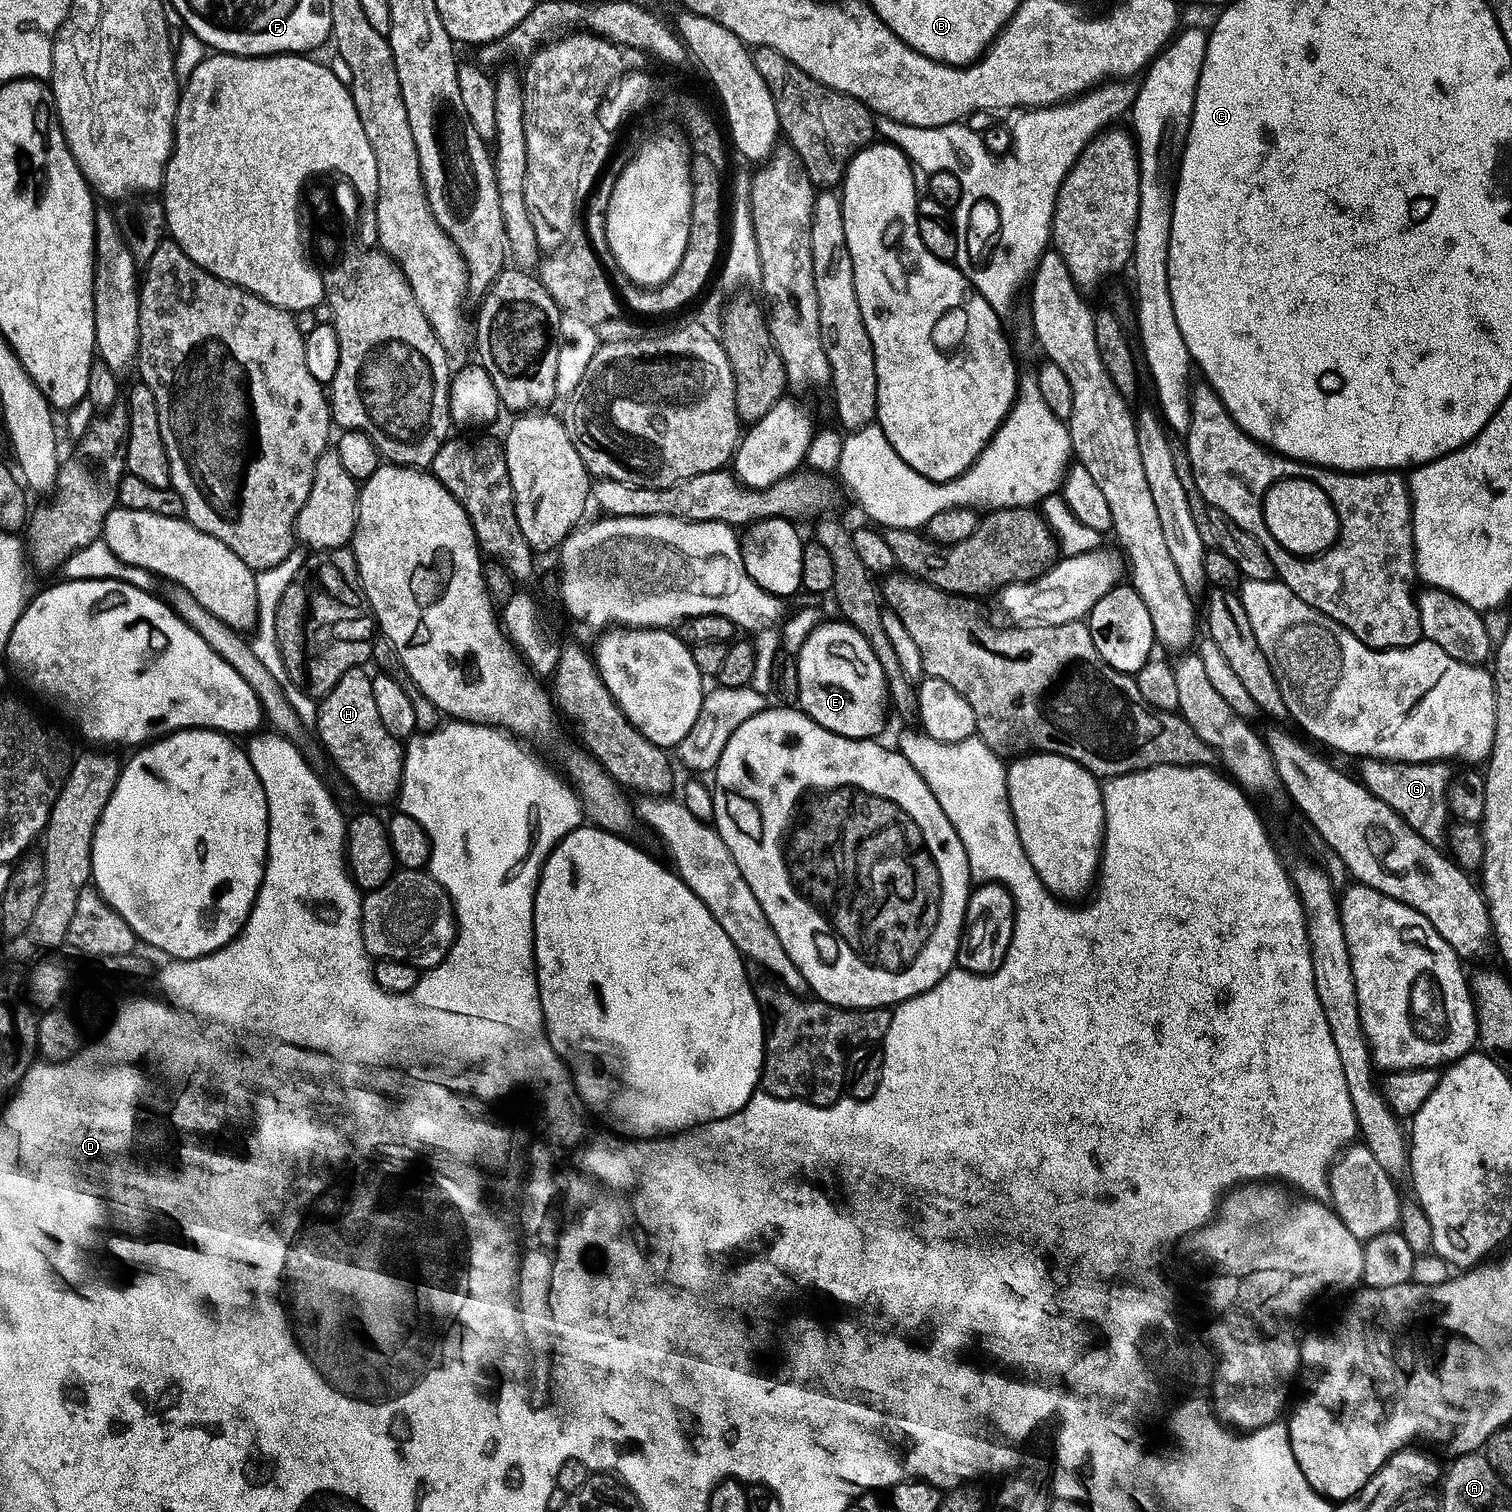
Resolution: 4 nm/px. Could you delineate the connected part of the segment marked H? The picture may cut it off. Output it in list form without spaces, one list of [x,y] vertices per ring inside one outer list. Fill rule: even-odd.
[[[356,668],[329,696],[323,697],[318,704],[318,715],[314,725],[315,731],[320,731],[320,740],[328,751],[333,762],[340,767],[340,772],[352,783],[352,788],[368,804],[388,804],[397,799],[400,794],[400,784],[404,780],[404,753],[405,745],[393,737],[386,726],[382,724],[381,715],[378,714],[377,703],[374,700],[373,677],[366,674],[364,668]]]

